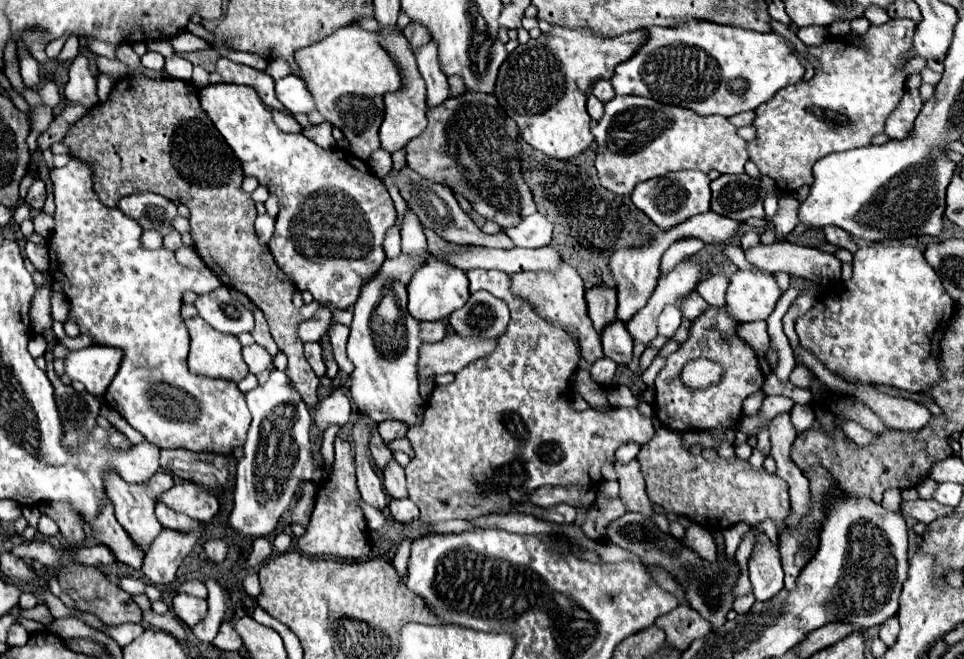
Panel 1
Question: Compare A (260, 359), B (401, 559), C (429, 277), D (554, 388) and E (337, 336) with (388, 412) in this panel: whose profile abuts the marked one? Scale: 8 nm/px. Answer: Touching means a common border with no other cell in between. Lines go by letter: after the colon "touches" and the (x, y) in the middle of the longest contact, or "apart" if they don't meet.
A: apart
B: apart
C: touches (408, 308)
D: touches (422, 416)
E: touches (346, 352)

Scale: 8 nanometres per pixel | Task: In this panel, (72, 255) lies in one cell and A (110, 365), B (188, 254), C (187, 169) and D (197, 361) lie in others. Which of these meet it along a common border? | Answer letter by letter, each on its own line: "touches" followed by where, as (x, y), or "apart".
A: touches (119, 365)
B: touches (184, 264)
C: touches (93, 181)
D: touches (187, 361)

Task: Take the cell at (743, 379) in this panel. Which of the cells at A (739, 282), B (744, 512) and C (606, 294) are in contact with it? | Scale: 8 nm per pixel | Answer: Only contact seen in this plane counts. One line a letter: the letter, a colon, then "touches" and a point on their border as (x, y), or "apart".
A: touches (732, 315)
B: touches (672, 428)
C: apart

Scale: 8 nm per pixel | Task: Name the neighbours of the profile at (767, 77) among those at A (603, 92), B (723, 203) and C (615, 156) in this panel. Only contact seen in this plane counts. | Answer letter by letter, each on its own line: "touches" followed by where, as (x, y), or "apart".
A: touches (613, 87)
B: apart
C: touches (673, 104)

